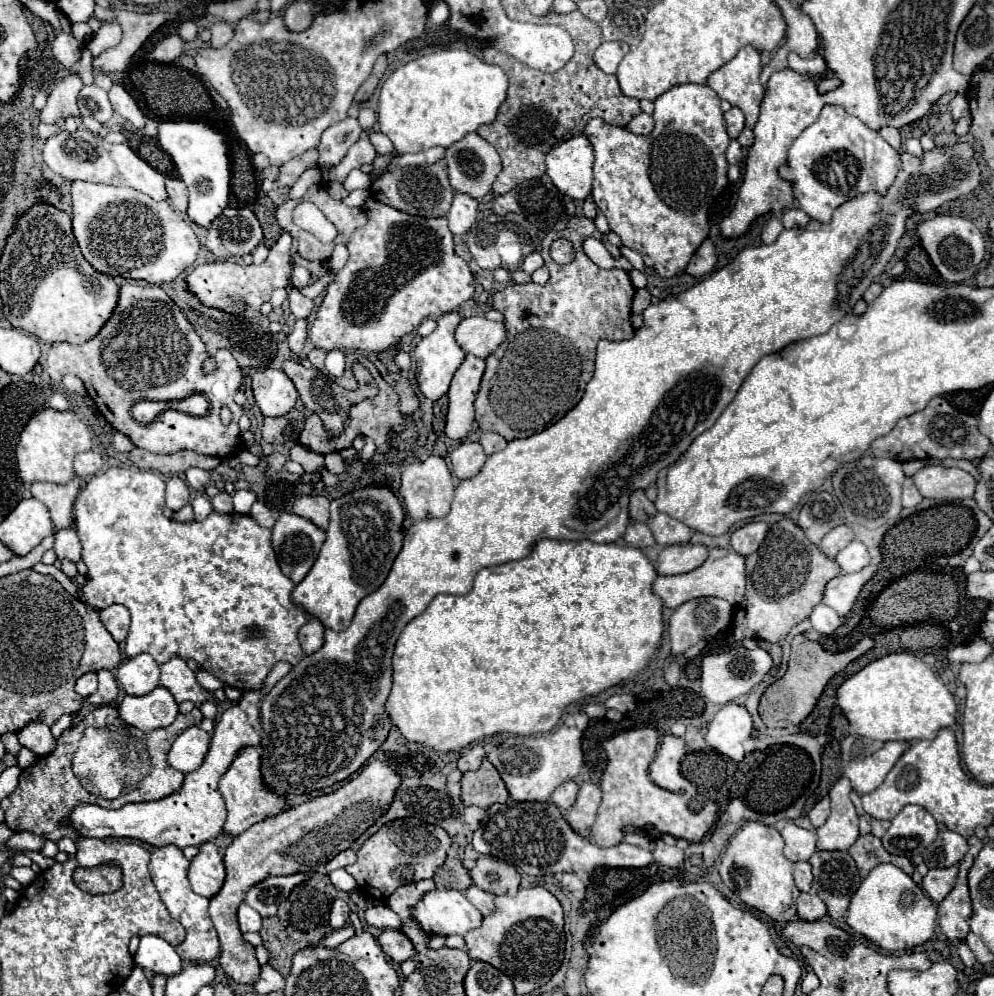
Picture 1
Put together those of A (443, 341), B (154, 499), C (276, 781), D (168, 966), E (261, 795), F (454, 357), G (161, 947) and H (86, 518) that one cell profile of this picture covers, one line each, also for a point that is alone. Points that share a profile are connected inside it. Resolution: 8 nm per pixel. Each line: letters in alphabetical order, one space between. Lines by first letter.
A F
B H
C
D G
E

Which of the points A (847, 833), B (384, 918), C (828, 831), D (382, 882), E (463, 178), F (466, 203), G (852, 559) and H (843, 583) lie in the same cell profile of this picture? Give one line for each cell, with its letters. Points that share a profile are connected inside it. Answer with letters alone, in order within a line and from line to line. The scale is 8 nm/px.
A C
B
D
E
F
G
H

